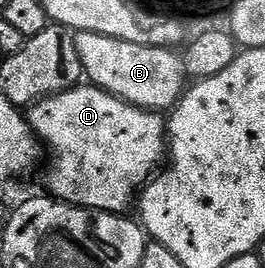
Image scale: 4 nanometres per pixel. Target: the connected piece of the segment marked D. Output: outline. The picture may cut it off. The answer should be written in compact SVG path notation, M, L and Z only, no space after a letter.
M79 83L68 91L35 101L25 119L48 150L48 157L50 153L50 166L46 169L49 196L85 209L125 214L126 208L135 204L143 186L159 172L168 153L168 121L161 112L137 109L132 103L89 83Z

